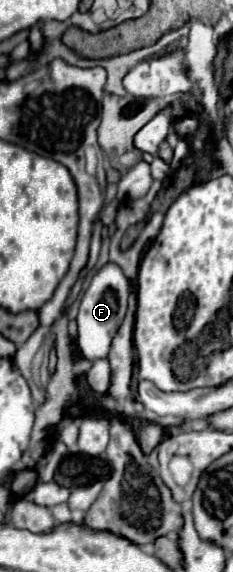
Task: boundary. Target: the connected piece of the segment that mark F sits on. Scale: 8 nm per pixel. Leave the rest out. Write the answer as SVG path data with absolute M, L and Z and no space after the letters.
M106 264L90 282L78 312L78 348L88 360L106 358L128 306L128 278L116 264Z

